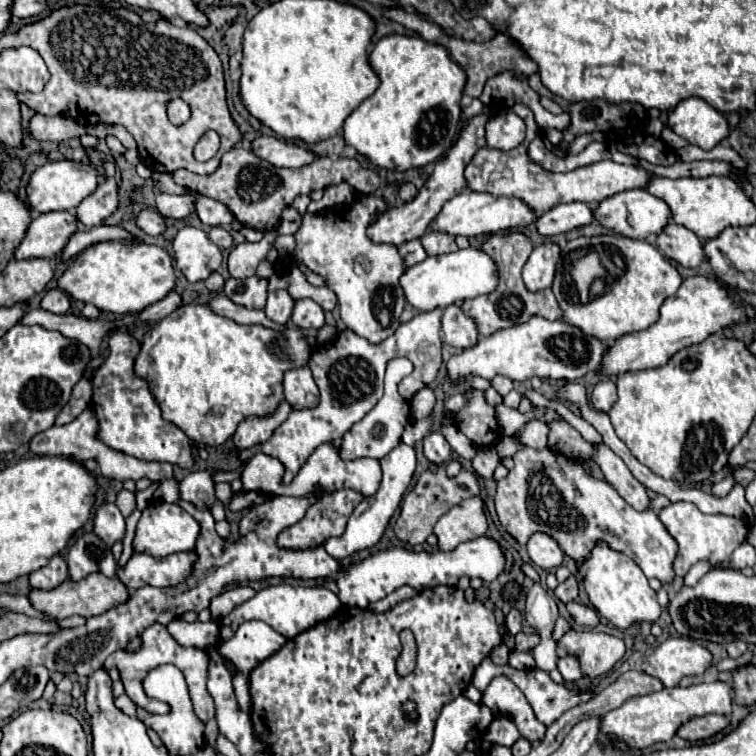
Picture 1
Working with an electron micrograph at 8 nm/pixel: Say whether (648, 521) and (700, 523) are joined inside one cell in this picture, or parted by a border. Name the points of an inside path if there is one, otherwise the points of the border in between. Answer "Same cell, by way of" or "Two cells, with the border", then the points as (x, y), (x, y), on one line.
Two cells, with the border (657, 512), (660, 522), (664, 524), (670, 536), (676, 540), (678, 545), (678, 553), (673, 561), (675, 575)

